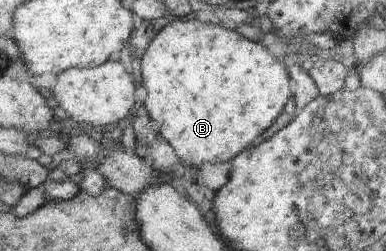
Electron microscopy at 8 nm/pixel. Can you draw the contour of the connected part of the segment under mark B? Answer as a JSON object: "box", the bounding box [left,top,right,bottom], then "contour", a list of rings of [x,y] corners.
{"box":[139,20,292,168],"contour":[[[174,20],[165,25],[156,33],[156,35],[148,43],[139,60],[139,71],[141,72],[140,84],[145,89],[145,99],[143,105],[146,108],[149,119],[153,119],[158,123],[157,133],[163,137],[170,147],[176,153],[176,156],[180,159],[180,163],[186,164],[188,167],[198,168],[203,163],[224,163],[230,161],[235,155],[238,155],[243,149],[251,146],[251,143],[264,133],[264,130],[274,123],[278,114],[282,111],[286,100],[292,94],[288,90],[288,84],[291,83],[289,75],[287,74],[287,68],[282,64],[279,58],[274,57],[268,53],[266,48],[258,42],[250,41],[235,30],[225,29],[216,23],[200,22],[198,20]]]}

